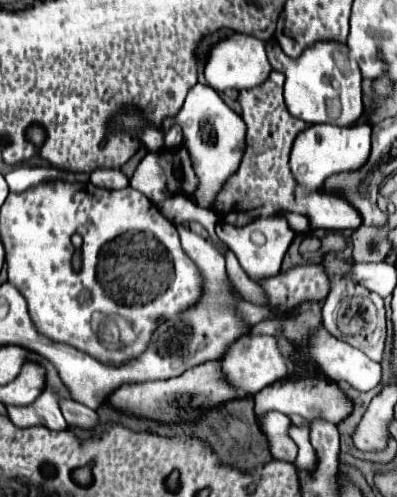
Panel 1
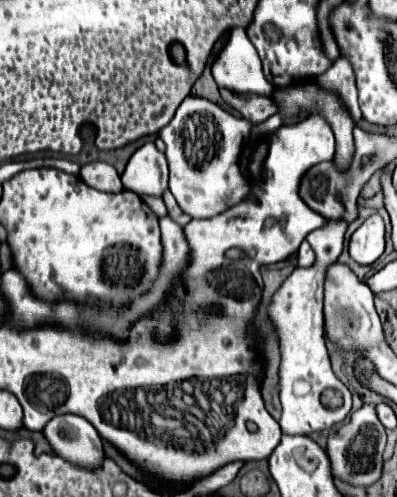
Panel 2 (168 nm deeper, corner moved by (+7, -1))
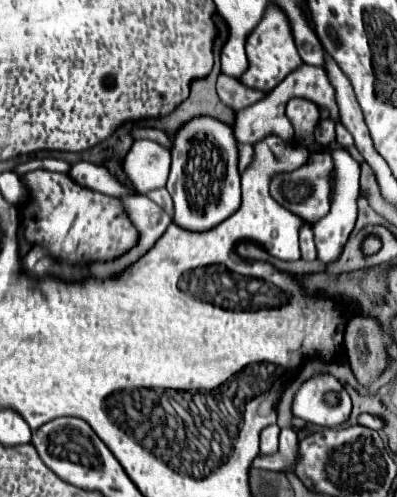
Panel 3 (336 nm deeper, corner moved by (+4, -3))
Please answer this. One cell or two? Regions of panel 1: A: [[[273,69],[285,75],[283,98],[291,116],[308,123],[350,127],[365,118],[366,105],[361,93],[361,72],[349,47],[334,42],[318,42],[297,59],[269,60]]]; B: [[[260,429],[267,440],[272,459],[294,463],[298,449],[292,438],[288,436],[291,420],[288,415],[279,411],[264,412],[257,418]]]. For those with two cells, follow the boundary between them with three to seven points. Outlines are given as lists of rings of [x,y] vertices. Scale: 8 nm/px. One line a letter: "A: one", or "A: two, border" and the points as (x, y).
A: one
B: one

